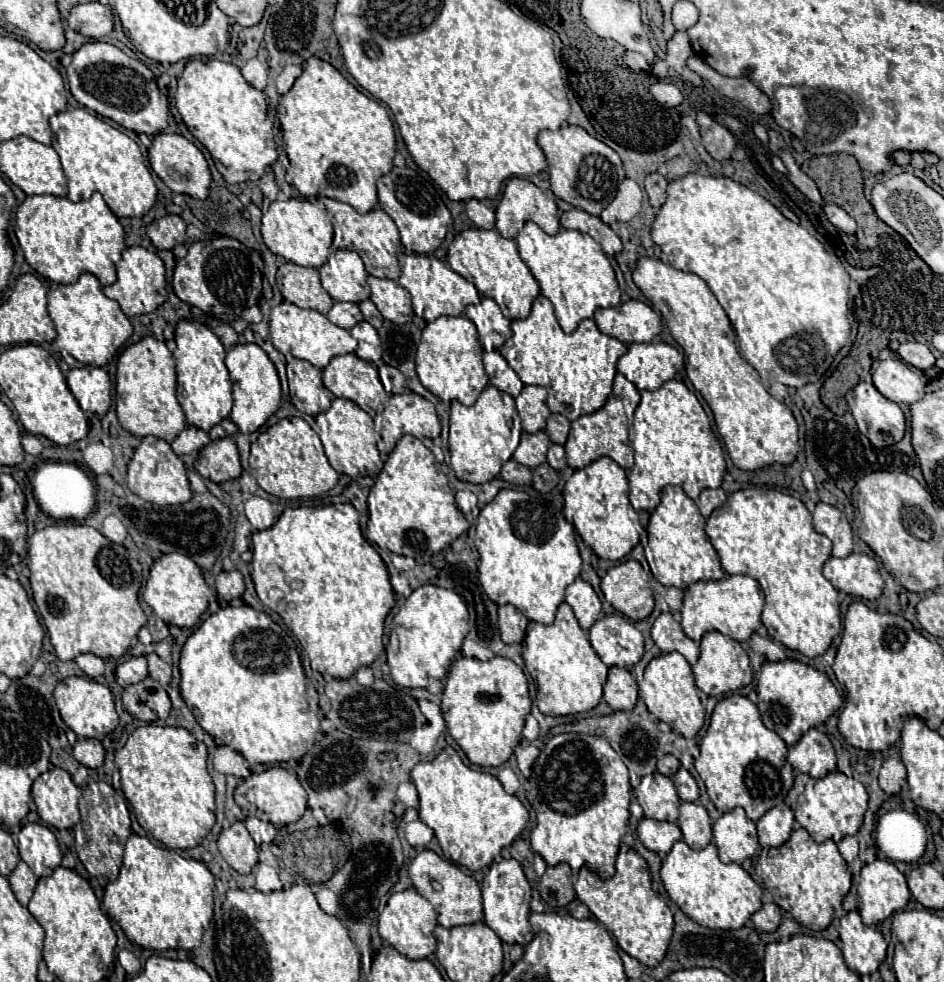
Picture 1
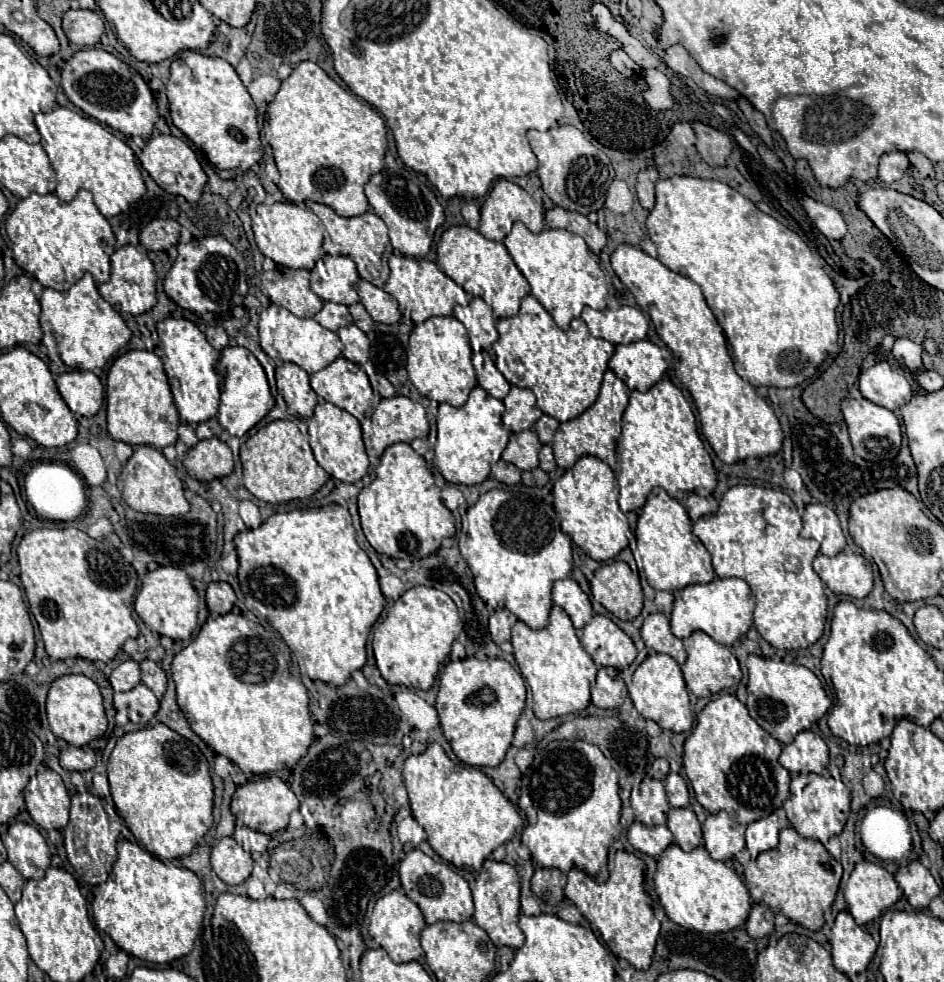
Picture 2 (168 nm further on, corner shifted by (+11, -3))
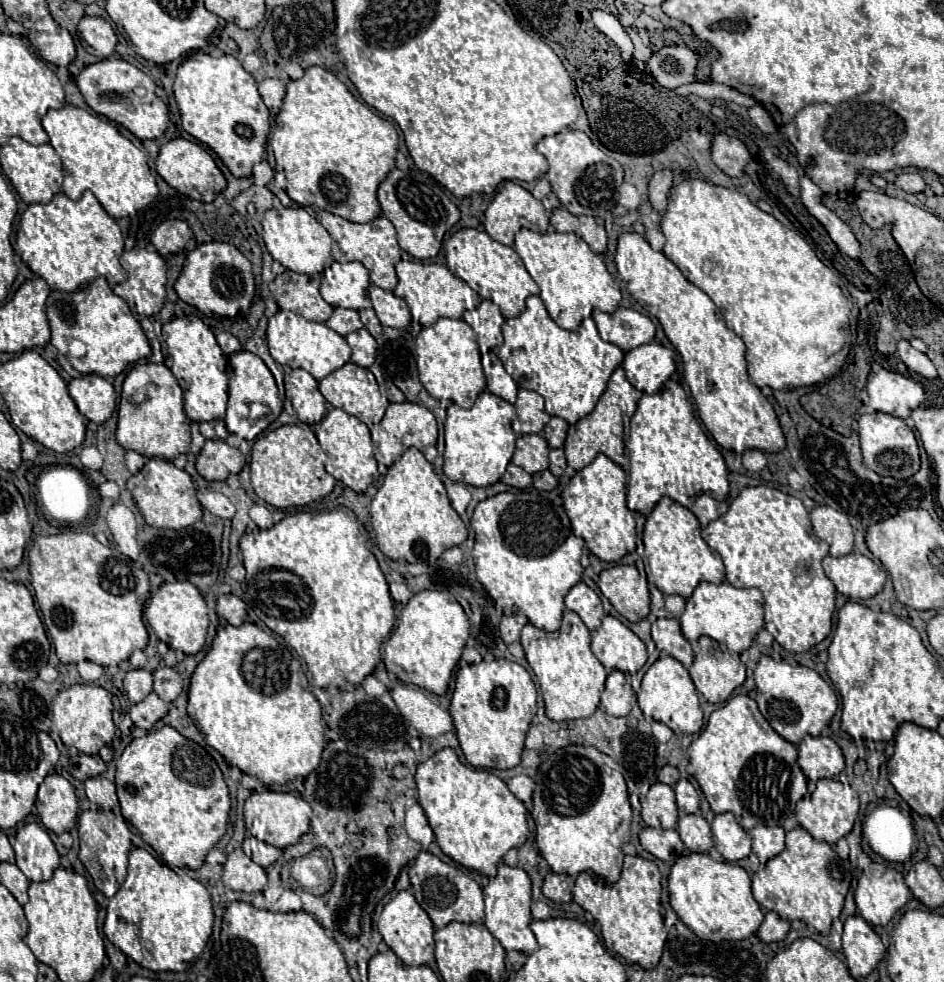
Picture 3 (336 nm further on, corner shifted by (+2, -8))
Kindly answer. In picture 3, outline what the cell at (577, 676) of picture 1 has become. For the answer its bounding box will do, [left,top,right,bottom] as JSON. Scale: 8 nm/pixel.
[521,611,605,721]

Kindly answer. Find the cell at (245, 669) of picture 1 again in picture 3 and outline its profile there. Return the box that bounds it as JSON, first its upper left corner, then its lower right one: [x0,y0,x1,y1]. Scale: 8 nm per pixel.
[187,623,325,785]

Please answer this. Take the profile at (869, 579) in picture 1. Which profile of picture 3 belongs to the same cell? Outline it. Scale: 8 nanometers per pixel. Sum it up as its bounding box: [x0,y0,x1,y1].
[823,551,887,599]

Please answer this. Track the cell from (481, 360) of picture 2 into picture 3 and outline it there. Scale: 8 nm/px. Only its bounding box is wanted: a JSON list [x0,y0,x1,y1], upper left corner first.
[483,353,517,403]

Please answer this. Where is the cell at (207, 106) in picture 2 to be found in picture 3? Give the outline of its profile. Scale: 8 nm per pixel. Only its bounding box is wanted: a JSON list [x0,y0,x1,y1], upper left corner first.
[173,51,269,177]

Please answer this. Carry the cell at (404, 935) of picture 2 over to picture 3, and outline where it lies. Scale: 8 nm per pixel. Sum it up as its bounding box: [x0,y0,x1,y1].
[379,891,435,965]

